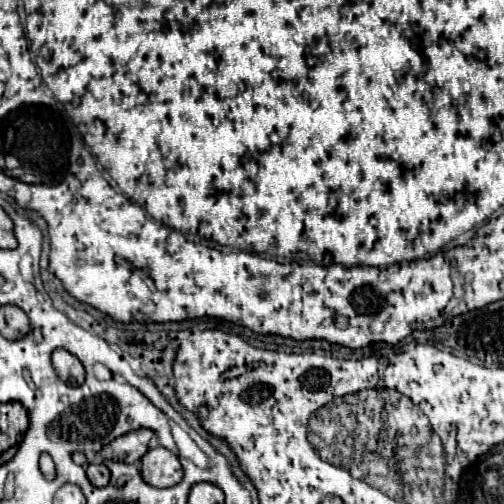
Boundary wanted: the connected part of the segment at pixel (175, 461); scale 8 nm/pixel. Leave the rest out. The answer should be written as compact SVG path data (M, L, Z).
M164 447L148 449L142 455L140 463L142 463L140 475L152 487L160 487L160 489L174 487L176 483L180 483L180 479L184 475L180 459Z

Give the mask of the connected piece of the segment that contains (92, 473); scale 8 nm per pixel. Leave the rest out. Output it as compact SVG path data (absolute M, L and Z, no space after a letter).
M90 463L86 475L94 487L106 487L110 483L110 471L104 463Z

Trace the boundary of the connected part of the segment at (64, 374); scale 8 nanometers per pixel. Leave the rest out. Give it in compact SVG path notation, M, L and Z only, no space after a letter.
M56 349L52 353L52 367L66 385L78 387L78 385L84 383L84 367L82 367L82 363L78 361L78 357L68 353L66 349Z

